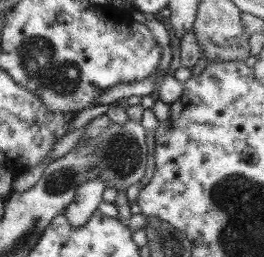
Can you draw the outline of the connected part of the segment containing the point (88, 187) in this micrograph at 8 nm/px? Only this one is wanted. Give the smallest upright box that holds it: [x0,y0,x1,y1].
[64,175,105,228]

